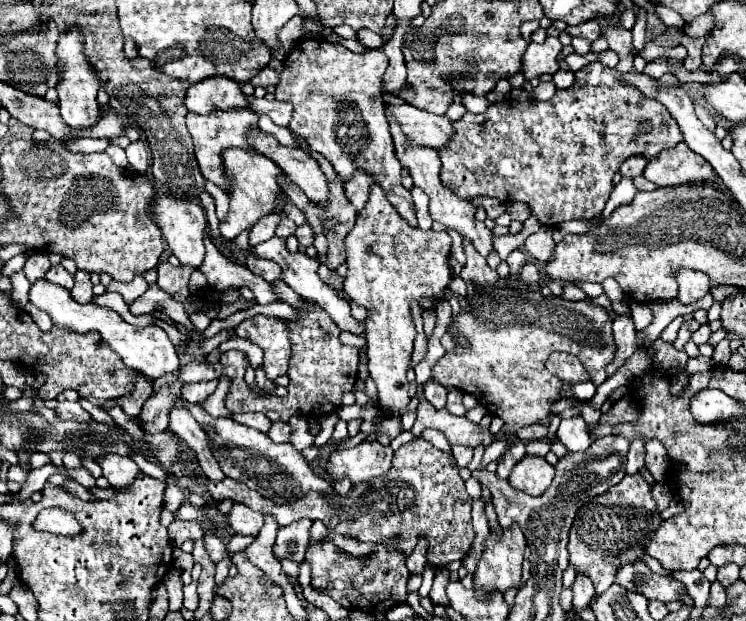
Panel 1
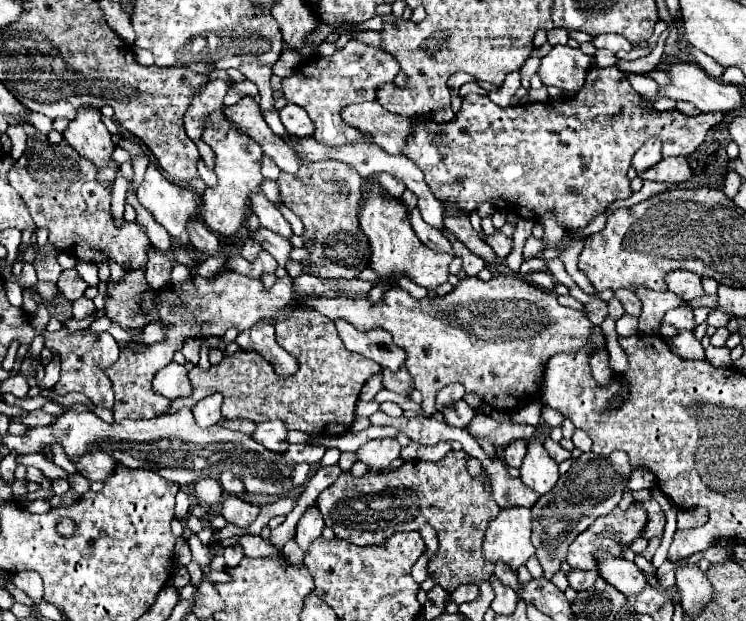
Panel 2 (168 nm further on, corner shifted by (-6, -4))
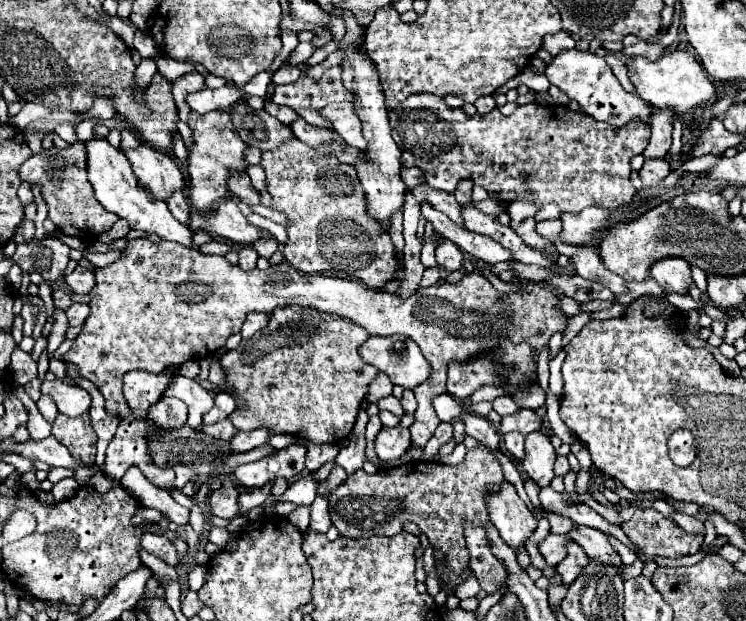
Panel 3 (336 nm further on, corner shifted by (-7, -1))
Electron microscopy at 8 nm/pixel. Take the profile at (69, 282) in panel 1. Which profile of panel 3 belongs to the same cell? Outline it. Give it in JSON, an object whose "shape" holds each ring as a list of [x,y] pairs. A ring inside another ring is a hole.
{"shape":[[[75,267],[69,275],[65,275],[65,283],[71,287],[73,293],[89,293],[91,287],[95,287],[95,275],[85,267]]]}

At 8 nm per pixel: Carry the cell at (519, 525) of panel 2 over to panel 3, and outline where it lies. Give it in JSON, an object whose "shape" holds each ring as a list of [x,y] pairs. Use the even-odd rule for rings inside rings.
{"shape":[[[503,481],[501,491],[487,499],[487,509],[491,515],[491,523],[497,527],[501,539],[513,551],[523,549],[525,541],[537,529],[535,515],[519,499],[515,487],[509,481]]]}

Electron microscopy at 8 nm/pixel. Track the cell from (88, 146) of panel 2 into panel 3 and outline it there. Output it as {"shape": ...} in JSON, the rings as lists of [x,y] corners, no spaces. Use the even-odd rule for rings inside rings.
{"shape":[[[93,137],[89,141],[85,141],[85,151],[87,151],[87,173],[89,173],[89,181],[95,189],[95,197],[97,201],[107,207],[107,211],[113,211],[115,215],[123,217],[129,221],[131,229],[139,229],[139,231],[153,231],[159,237],[163,237],[165,241],[177,241],[181,245],[189,245],[193,249],[197,249],[191,243],[191,229],[187,225],[181,225],[171,211],[167,209],[167,203],[159,203],[159,201],[151,201],[147,199],[147,191],[143,191],[141,187],[137,187],[137,179],[135,173],[131,171],[131,163],[125,157],[123,151],[119,151],[117,147],[113,147],[105,137]]]}

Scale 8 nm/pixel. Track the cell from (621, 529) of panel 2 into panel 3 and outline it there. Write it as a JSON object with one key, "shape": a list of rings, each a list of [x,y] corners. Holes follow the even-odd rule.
{"shape":[[[549,533],[547,539],[539,545],[541,555],[547,559],[549,565],[557,565],[561,559],[565,559],[567,555],[567,543],[573,541],[567,533],[565,535],[553,535]]]}

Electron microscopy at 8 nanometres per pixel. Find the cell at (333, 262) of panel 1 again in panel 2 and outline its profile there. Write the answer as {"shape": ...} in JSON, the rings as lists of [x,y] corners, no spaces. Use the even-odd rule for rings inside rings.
{"shape":[[[316,162],[316,164],[302,164],[298,174],[282,172],[276,178],[280,188],[280,200],[286,204],[304,224],[304,248],[308,250],[308,258],[302,260],[304,272],[314,274],[320,278],[358,278],[358,274],[370,264],[370,244],[362,238],[362,230],[358,226],[358,200],[360,200],[360,186],[362,178],[350,170],[350,166],[342,162]]]}

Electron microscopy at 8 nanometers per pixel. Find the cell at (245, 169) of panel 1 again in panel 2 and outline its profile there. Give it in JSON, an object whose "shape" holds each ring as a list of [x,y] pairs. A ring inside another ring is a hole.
{"shape":[[[216,110],[208,116],[202,138],[216,154],[214,174],[218,176],[218,184],[204,190],[202,204],[200,204],[200,210],[202,210],[200,216],[210,230],[224,234],[224,236],[232,236],[242,226],[246,216],[250,214],[248,194],[260,192],[260,182],[264,180],[260,174],[260,158],[264,154],[256,142],[250,142],[246,134],[242,134],[232,122],[228,122],[222,110]]]}

